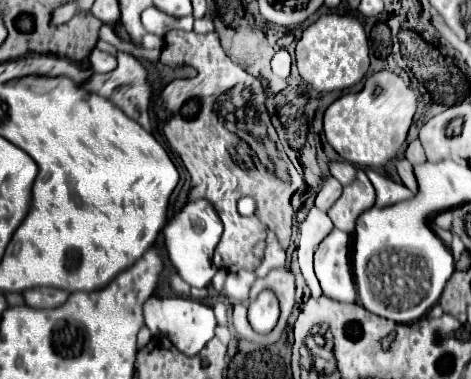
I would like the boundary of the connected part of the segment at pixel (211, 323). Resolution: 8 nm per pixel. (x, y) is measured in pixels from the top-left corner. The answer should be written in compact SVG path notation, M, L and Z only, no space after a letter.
M152 295L144 303L143 316L145 325L150 328L154 338L166 336L186 356L196 356L214 338L216 318L212 308L192 298L182 296L160 298Z

